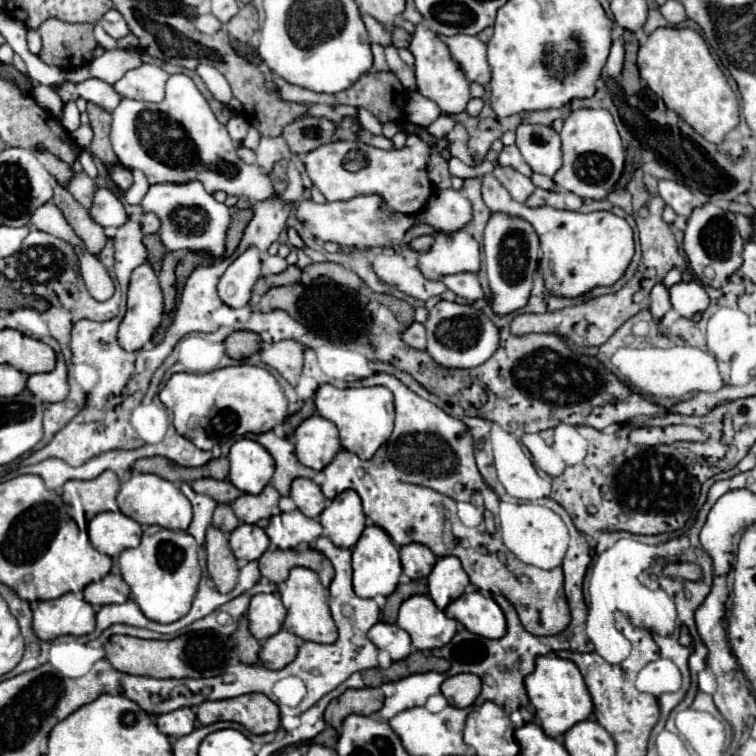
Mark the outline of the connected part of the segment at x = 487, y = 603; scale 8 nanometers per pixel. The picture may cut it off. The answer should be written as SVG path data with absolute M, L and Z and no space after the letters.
M465 592L445 608L445 614L477 636L501 638L505 634L503 610L493 598L485 598L479 592Z

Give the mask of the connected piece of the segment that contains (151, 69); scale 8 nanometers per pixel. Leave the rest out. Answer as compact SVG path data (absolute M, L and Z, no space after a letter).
M141 64L129 70L117 84L115 90L125 98L161 102L165 96L165 82L169 74L155 64Z

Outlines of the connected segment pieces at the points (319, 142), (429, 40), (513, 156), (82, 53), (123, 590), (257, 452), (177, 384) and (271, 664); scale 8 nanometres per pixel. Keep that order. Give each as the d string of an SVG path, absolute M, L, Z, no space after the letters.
M305 116L283 130L283 138L293 154L307 154L333 140L337 124L327 118Z
M417 24L415 32L411 36L409 44L411 54L415 56L415 78L417 78L417 90L433 100L445 114L459 114L465 110L469 96L469 80L465 80L465 74L461 68L457 68L457 62L453 60L449 48L445 48L445 42L425 24Z
M505 146L505 148L501 150L501 154L499 154L499 164L501 164L501 166L513 166L513 168L517 168L521 174L531 176L531 168L525 164L525 160L523 160L523 156L521 156L521 152L519 152L517 146Z
M49 18L39 26L43 48L39 58L49 66L79 68L91 60L91 50L97 48L93 38L93 24L67 24Z
M107 574L99 582L91 582L83 590L85 600L93 606L105 606L105 604L123 604L129 600L129 586L121 580L119 574Z
M241 438L231 446L229 462L231 484L247 494L261 492L271 482L275 470L275 462L269 452L249 438Z
M237 364L209 374L173 374L159 398L173 414L175 430L201 450L237 440L247 432L269 432L289 416L287 398L275 376L251 364Z
M279 630L261 644L259 664L269 670L285 668L289 662L295 660L297 650L299 650L299 638L289 630Z

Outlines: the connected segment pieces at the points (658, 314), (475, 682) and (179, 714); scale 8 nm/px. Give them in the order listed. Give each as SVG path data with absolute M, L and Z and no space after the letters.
M659 282L651 290L651 314L653 314L653 318L661 320L669 308L671 308L669 290L667 290L667 286L663 282Z
M457 674L441 684L441 694L455 708L469 708L481 692L481 678L473 674Z
M179 708L173 712L161 714L157 718L157 728L171 738L187 736L195 728L195 714L191 708Z

